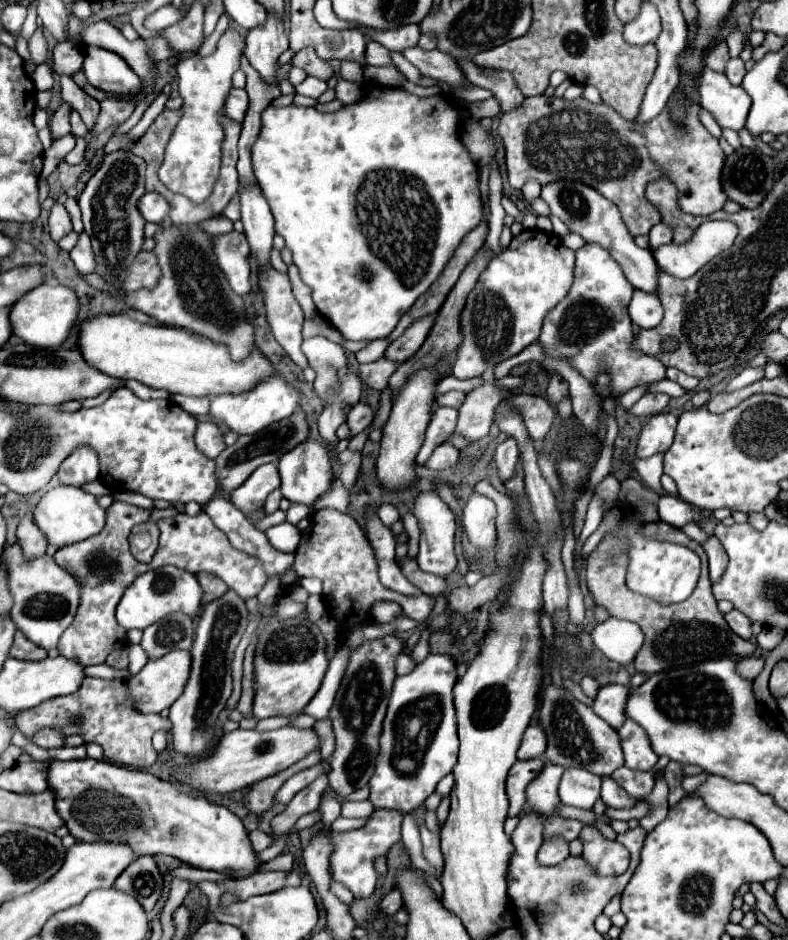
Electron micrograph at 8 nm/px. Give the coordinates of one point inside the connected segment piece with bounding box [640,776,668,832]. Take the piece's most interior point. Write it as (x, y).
(656, 799)

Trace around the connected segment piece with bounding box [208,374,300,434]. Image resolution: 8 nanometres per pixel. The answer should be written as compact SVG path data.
M276 374L276 376L270 376L266 382L258 384L256 390L252 390L252 392L246 392L240 396L216 396L208 410L208 416L216 424L224 424L228 430L232 430L236 434L256 434L262 428L266 428L282 418L288 418L298 408L298 400L300 400L298 392L292 390L280 374Z

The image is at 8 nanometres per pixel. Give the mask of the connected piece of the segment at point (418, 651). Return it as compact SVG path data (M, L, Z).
M424 630L424 632L422 632L420 642L418 642L418 644L416 644L416 648L412 650L410 658L412 658L412 660L416 660L414 664L420 664L420 662L428 656L428 636L430 636L430 632L428 632L428 630Z

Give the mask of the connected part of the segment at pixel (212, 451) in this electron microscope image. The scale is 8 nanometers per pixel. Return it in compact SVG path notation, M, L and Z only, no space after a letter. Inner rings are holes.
M200 422L198 424L198 428L194 432L194 442L196 442L196 448L206 458L212 458L212 460L226 448L222 432L212 422Z

